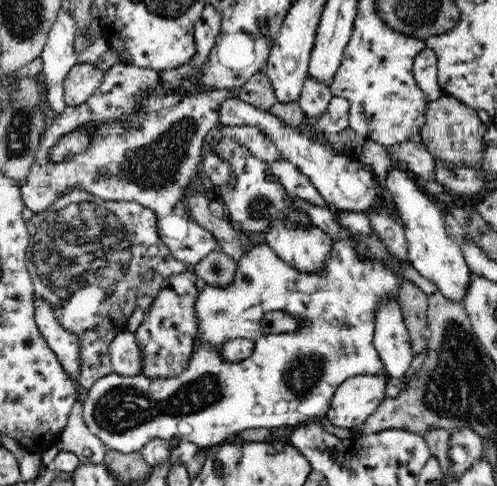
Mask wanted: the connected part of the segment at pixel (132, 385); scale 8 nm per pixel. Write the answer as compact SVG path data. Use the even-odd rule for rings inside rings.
M350 237L341 238L341 241L333 241L331 256L327 259L323 276L306 276L305 273L300 273L295 267L291 267L285 261L282 261L279 255L275 253L268 244L263 243L255 246L255 249L251 249L251 253L246 253L245 256L240 257L238 261L238 271L236 272L234 283L230 287L217 288L206 285L203 291L200 292L197 303L195 303L197 320L199 320L198 337L200 337L200 344L194 346L193 353L187 364L187 369L185 369L181 375L171 377L171 379L152 379L142 374L138 374L135 377L123 377L117 373L113 373L112 375L95 381L91 390L88 391L86 401L84 401L82 405L83 420L85 420L89 431L99 437L99 439L105 443L107 449L115 449L121 453L140 451L146 443L149 443L149 441L155 438L168 441L173 439L173 437L179 437L181 440L191 441L201 448L210 447L221 444L227 437L233 435L233 433L240 433L244 429L253 429L253 427L267 427L270 429L272 427L281 427L281 425L299 426L300 424L309 422L309 417L323 418L331 405L335 390L339 388L339 385L343 384L343 381L359 375L387 376L388 372L372 342L375 321L380 311L379 305L383 304L384 300L387 300L390 296L391 298L399 298L399 291L403 283L400 272L402 268L405 268L406 265L409 264L396 259L393 255L391 255L391 261L389 261L389 263L376 261L376 259L360 259L360 255L358 255L358 251L356 251L357 247L358 243L354 243ZM273 311L283 311L300 319L301 325L299 325L299 329L293 331L293 333L263 333L263 330L261 330L263 315ZM235 337L251 340L254 344L252 354L243 359L243 361L229 362L229 360L223 360L223 356L219 354L219 347L221 347L225 341L235 339Z

